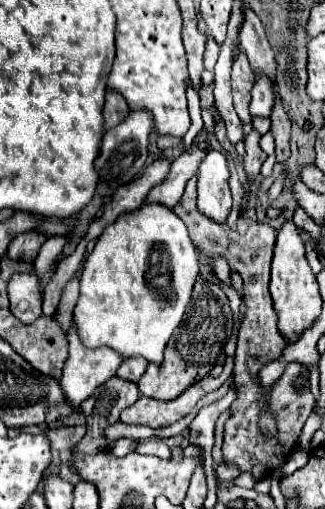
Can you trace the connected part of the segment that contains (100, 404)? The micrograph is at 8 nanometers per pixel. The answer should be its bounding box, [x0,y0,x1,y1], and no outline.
[75,377,139,453]

